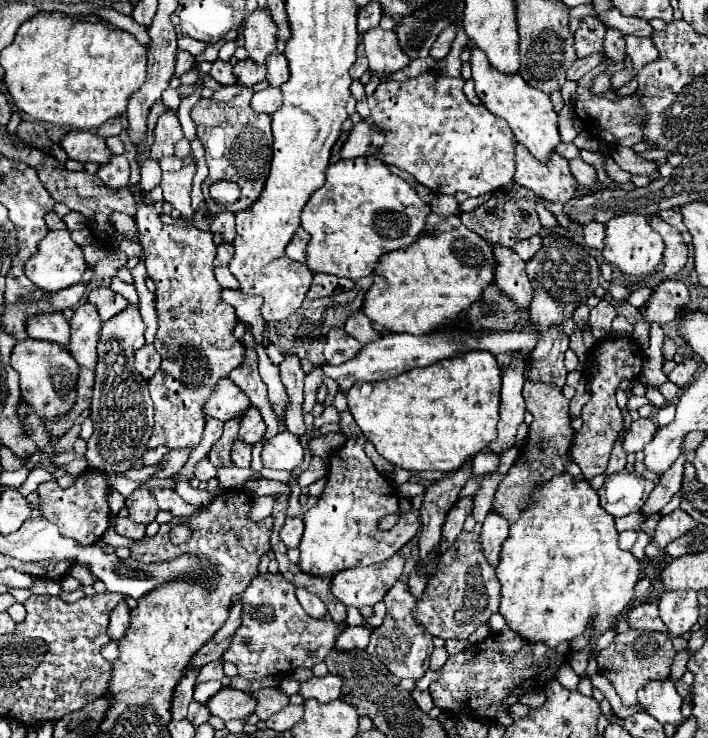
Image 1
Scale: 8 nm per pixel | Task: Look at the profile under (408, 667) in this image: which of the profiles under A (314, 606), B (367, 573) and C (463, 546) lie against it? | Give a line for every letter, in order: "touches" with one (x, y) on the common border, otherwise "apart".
A: apart
B: touches (388, 589)
C: touches (418, 621)

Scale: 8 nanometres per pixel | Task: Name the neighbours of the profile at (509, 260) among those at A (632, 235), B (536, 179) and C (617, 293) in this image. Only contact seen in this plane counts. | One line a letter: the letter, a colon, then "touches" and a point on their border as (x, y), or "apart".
A: apart
B: apart
C: apart

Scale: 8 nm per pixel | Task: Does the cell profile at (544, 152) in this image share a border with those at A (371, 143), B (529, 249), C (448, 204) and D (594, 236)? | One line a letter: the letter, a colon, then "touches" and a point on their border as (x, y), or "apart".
A: touches (503, 119)
B: apart
C: apart
D: apart

